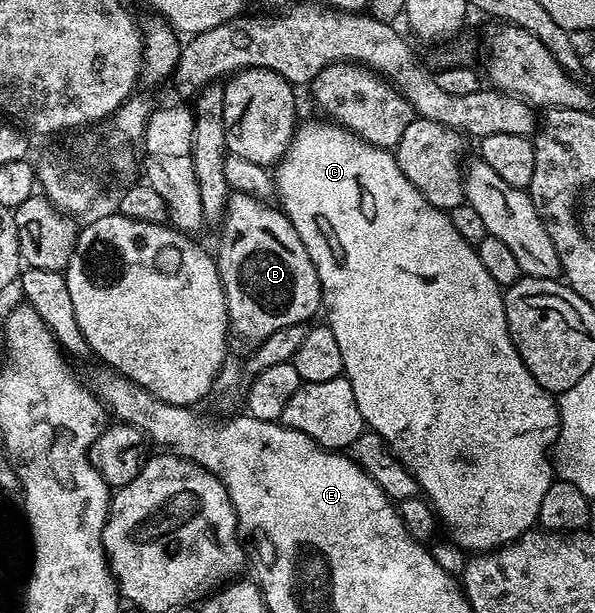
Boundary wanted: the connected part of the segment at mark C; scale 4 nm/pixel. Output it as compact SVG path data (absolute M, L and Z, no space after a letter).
M302 122L294 131L293 140L275 165L275 195L277 199L281 198L280 210L284 211L291 225L295 225L295 233L299 233L299 241L303 241L307 257L311 257L317 270L323 315L329 318L326 319L327 326L331 333L335 333L335 341L339 341L339 349L343 352L343 375L351 385L351 393L355 393L355 405L359 405L366 428L382 435L389 450L413 474L420 494L429 500L433 512L444 530L446 527L453 534L454 541L466 547L469 553L496 551L518 539L538 522L543 493L547 493L549 484L555 479L551 470L551 448L557 440L560 421L558 404L554 396L542 389L535 377L531 377L527 365L523 365L507 325L503 289L491 281L491 273L487 273L483 261L479 261L476 246L463 241L455 225L451 225L448 214L431 205L431 201L427 201L427 197L423 197L423 193L419 193L407 177L403 177L403 169L399 169L392 150L371 145L338 123L321 122L325 123Z

